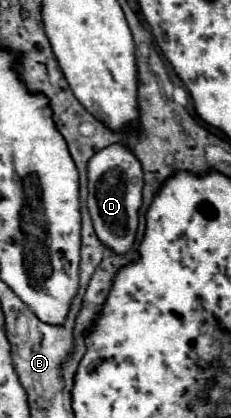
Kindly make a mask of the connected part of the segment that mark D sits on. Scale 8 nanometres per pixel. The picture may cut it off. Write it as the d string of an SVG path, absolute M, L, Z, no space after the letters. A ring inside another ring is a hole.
M111 144L103 148L89 162L89 198L87 208L93 220L93 228L101 244L105 244L115 254L127 254L137 236L139 228L139 208L143 204L143 170L139 160L119 144Z

